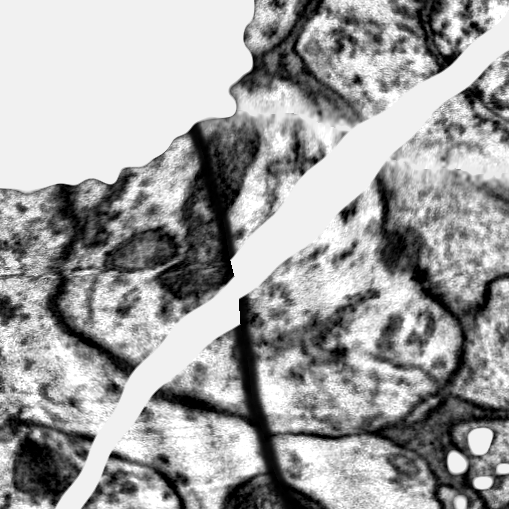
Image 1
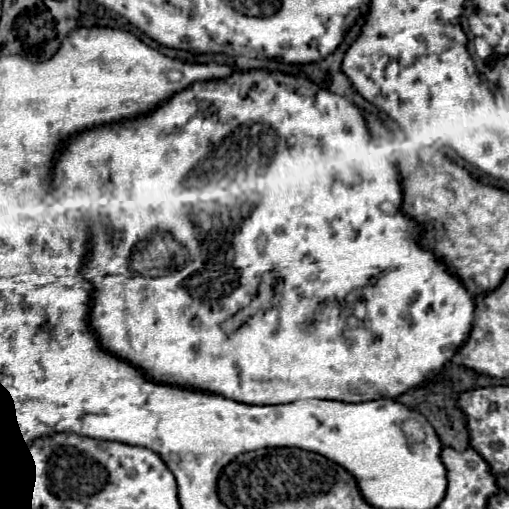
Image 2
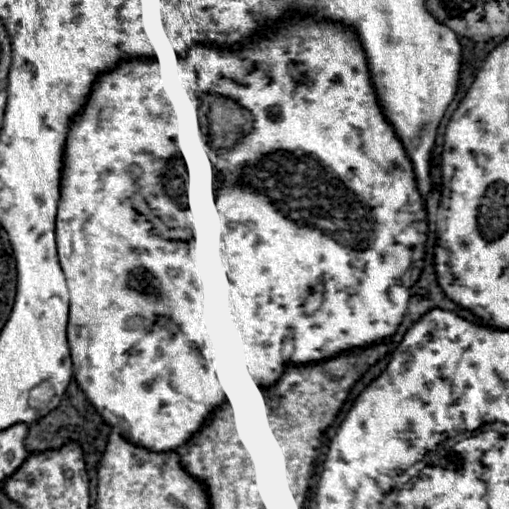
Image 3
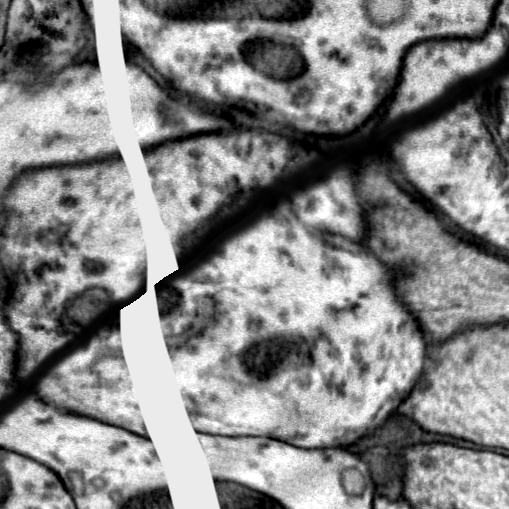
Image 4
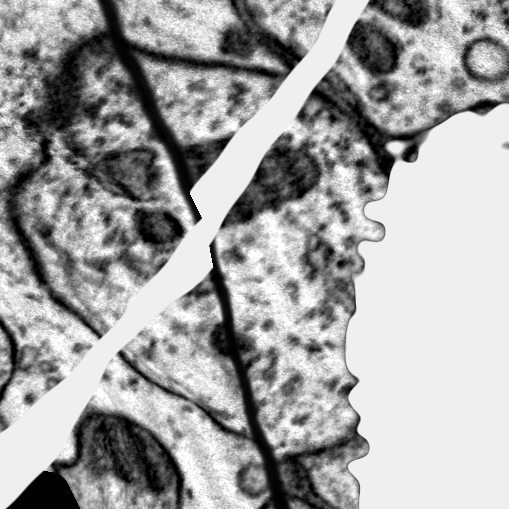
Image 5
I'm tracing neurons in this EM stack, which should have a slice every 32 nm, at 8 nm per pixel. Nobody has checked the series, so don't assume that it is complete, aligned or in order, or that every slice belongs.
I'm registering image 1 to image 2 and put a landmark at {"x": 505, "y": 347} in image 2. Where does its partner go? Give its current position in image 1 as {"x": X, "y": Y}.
{"x": 501, "y": 377}

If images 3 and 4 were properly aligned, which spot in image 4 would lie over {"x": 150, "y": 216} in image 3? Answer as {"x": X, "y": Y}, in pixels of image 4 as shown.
{"x": 190, "y": 334}

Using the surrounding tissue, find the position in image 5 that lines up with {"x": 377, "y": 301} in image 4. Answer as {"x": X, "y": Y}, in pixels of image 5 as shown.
{"x": 337, "y": 356}

